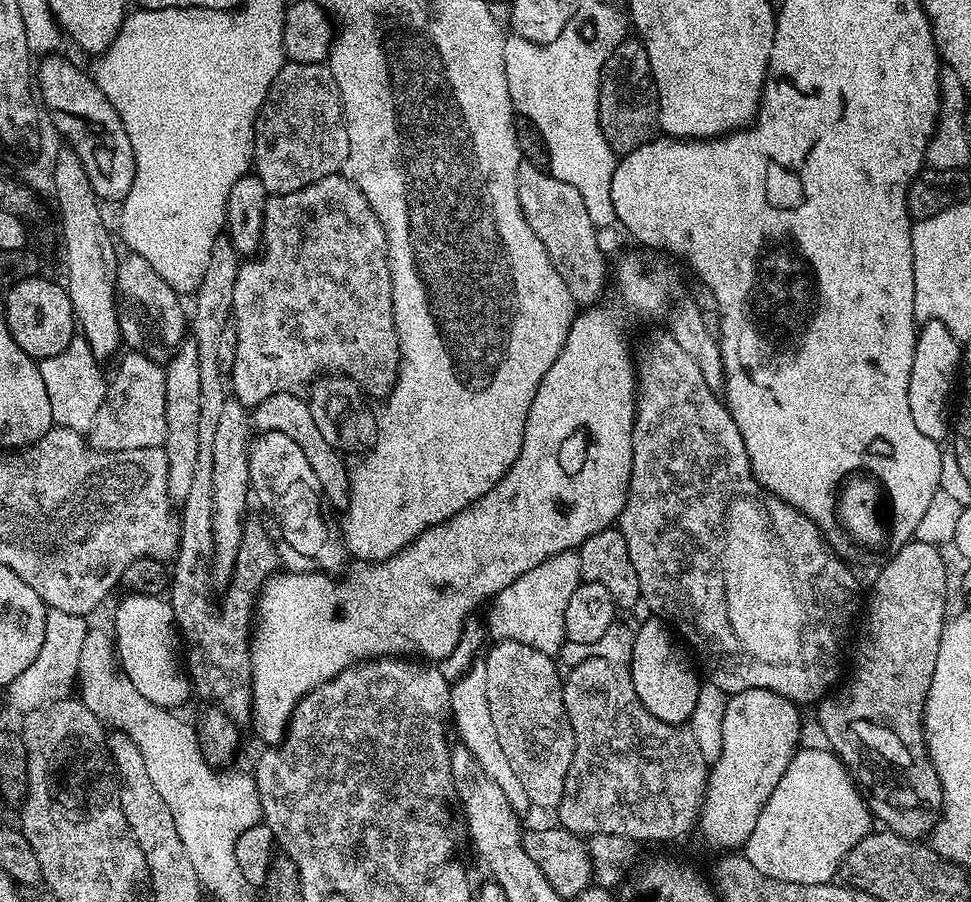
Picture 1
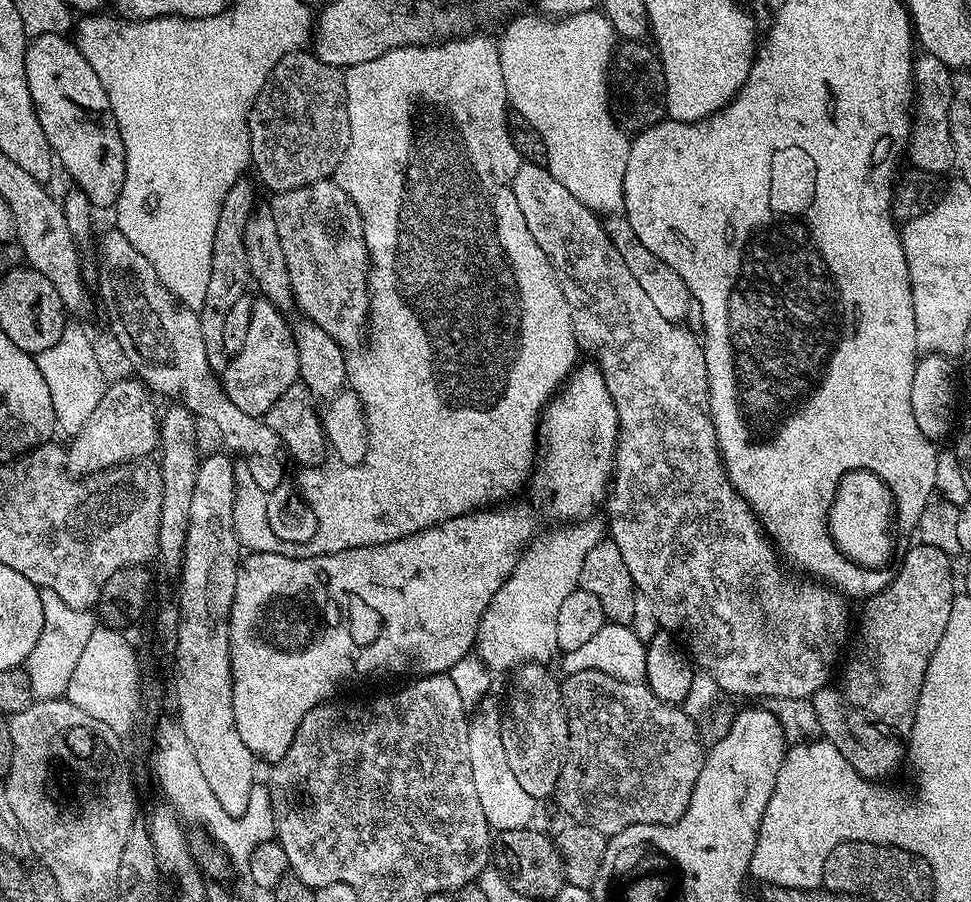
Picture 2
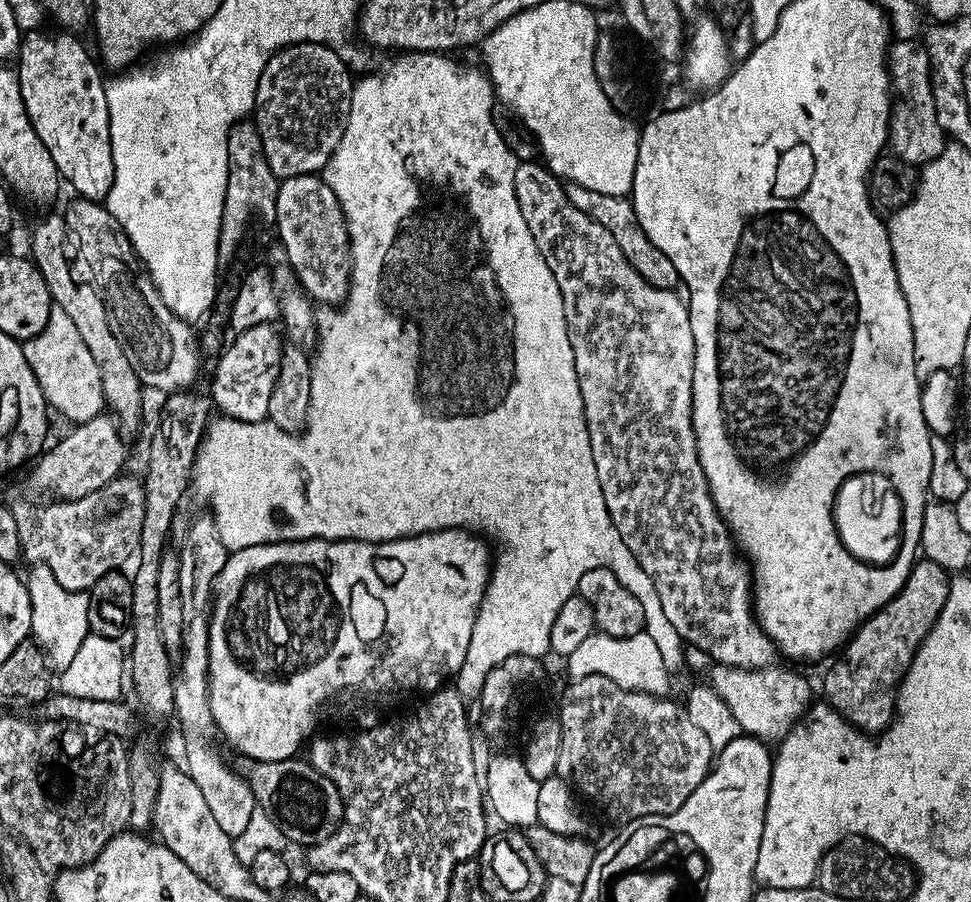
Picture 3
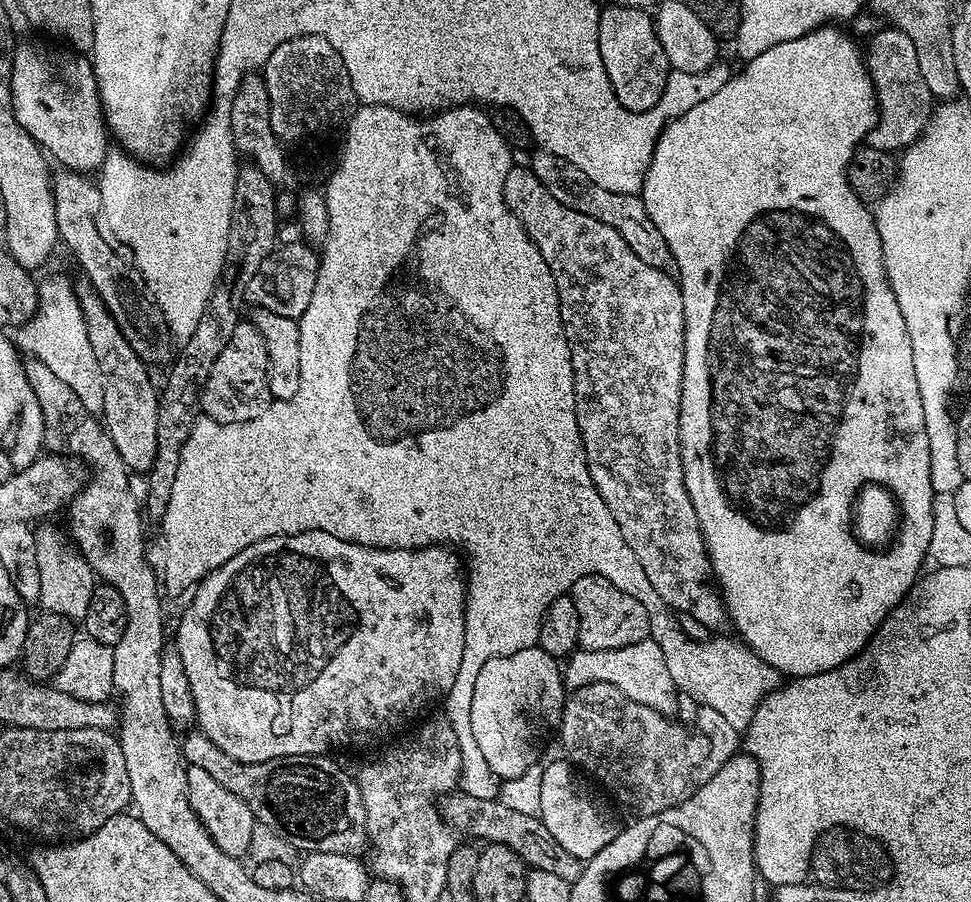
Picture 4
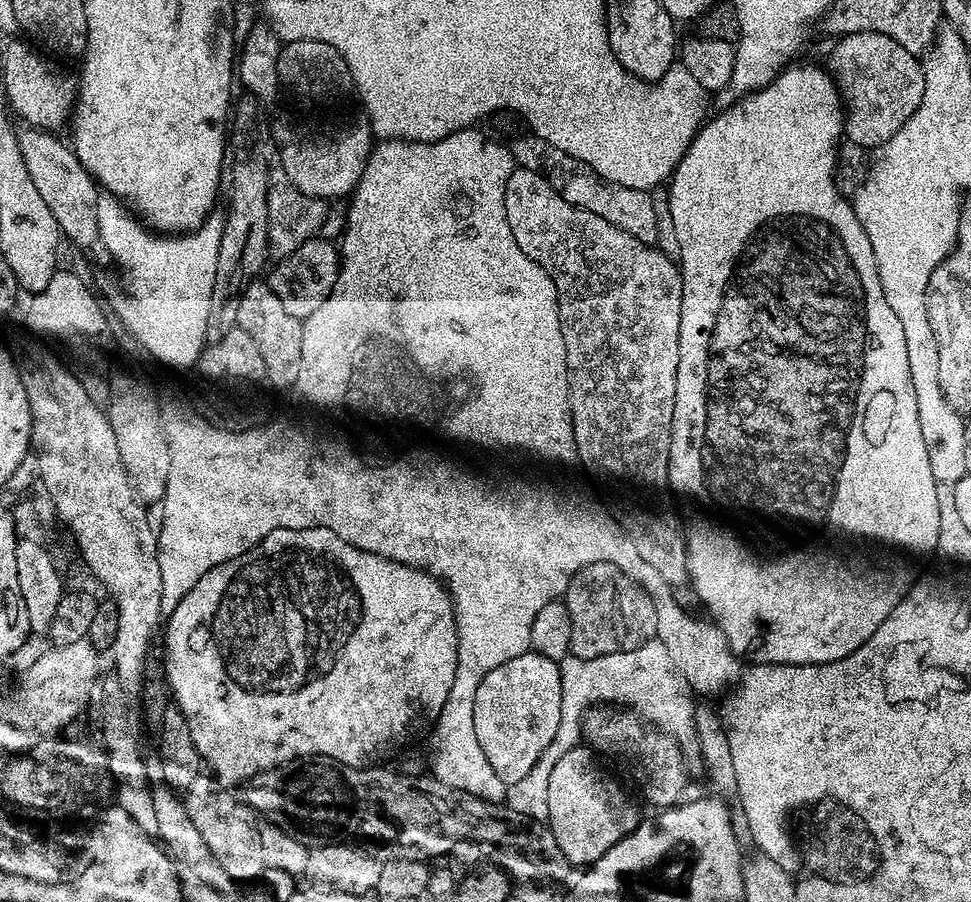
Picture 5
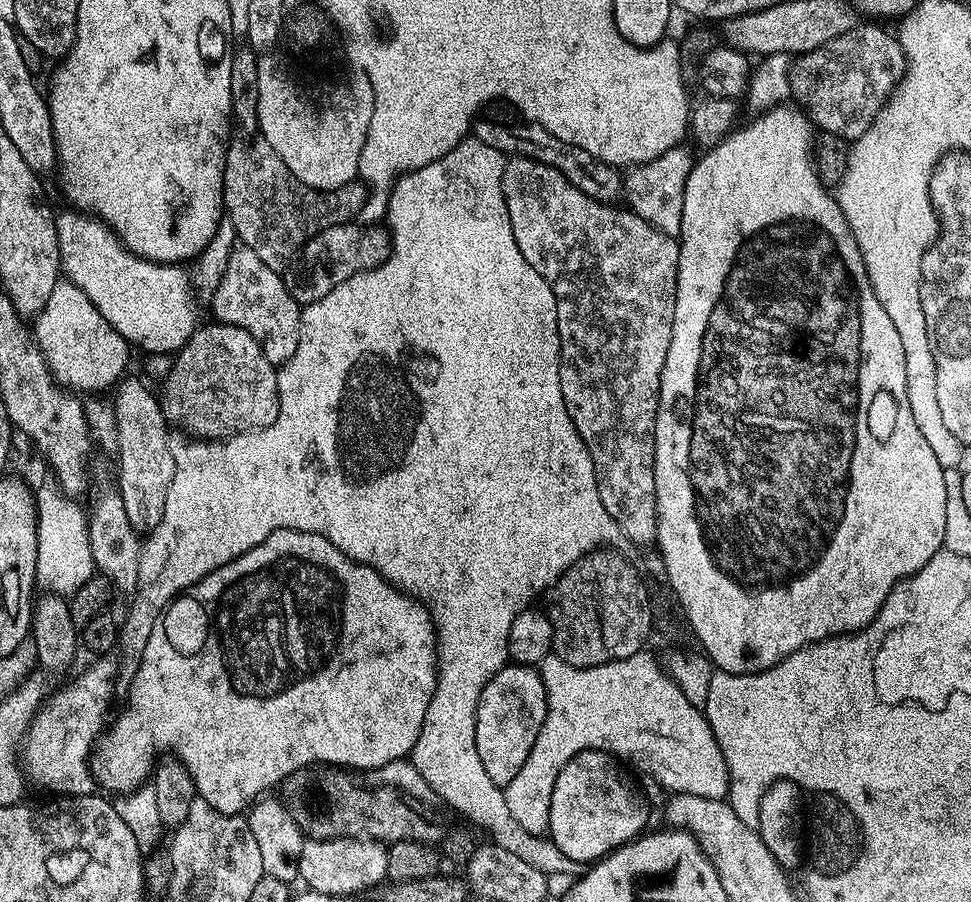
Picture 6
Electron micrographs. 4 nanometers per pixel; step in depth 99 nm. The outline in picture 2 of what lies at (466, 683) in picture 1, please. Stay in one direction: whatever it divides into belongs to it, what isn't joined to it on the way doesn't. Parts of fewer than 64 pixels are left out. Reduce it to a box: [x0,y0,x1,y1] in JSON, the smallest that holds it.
[468,703,538,833]

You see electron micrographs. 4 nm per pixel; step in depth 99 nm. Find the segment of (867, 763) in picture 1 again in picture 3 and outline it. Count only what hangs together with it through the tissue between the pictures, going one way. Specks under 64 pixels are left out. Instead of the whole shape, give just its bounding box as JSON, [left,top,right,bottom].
[823,559,949,734]

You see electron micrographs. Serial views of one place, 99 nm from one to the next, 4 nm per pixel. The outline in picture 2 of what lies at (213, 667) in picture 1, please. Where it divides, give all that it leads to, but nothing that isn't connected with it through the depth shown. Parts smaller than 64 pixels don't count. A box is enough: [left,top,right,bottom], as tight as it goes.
[198,178,257,374]

